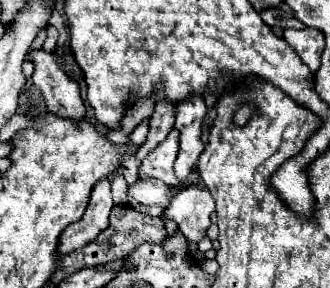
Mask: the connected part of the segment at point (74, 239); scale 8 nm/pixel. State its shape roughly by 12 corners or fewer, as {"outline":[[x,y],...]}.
{"outline":[[110,181],[92,191],[82,219],[60,235],[58,257],[92,243],[108,227]]}

